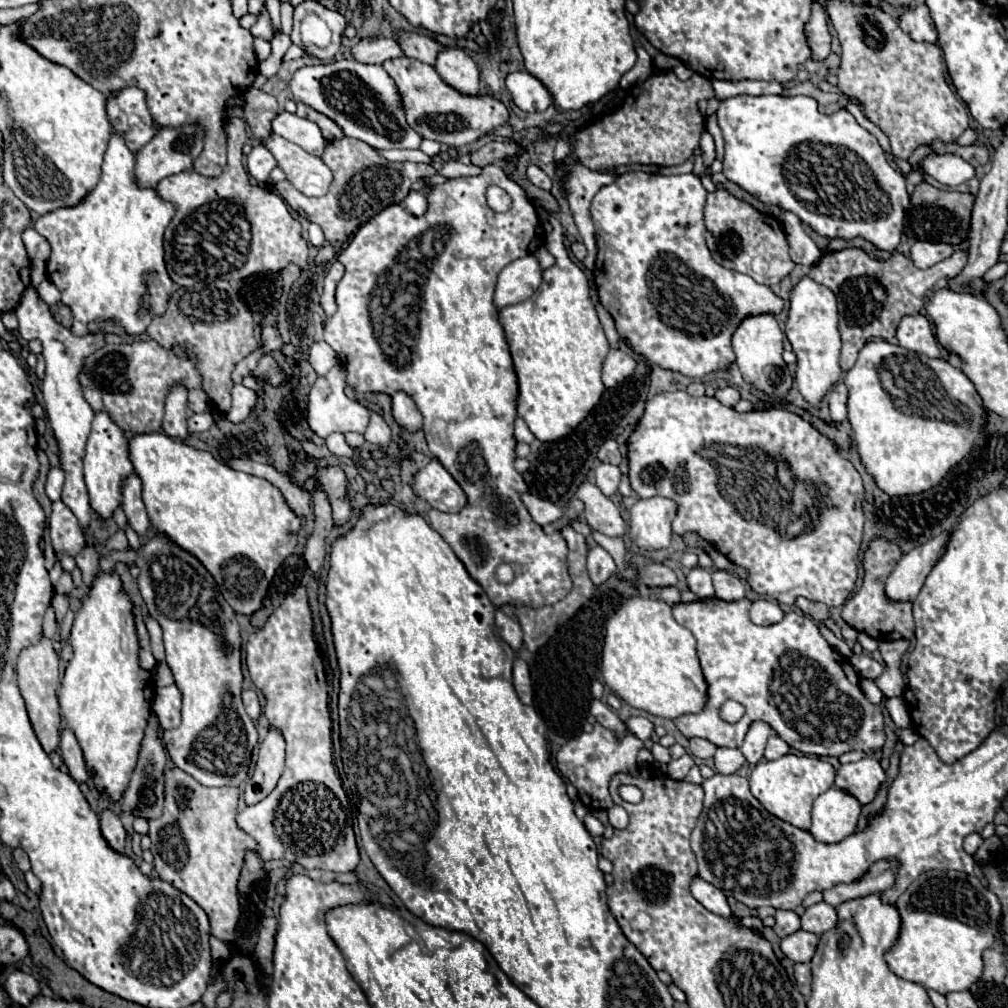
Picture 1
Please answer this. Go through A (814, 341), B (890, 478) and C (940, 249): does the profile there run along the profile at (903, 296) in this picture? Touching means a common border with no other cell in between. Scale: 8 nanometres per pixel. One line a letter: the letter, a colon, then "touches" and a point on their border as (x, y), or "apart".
A: touches (838, 314)
B: touches (864, 345)
C: touches (929, 266)

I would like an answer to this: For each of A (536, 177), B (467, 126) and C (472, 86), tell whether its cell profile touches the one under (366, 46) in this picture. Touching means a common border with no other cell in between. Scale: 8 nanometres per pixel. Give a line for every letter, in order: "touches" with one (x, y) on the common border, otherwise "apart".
A: apart
B: touches (392, 57)
C: apart

